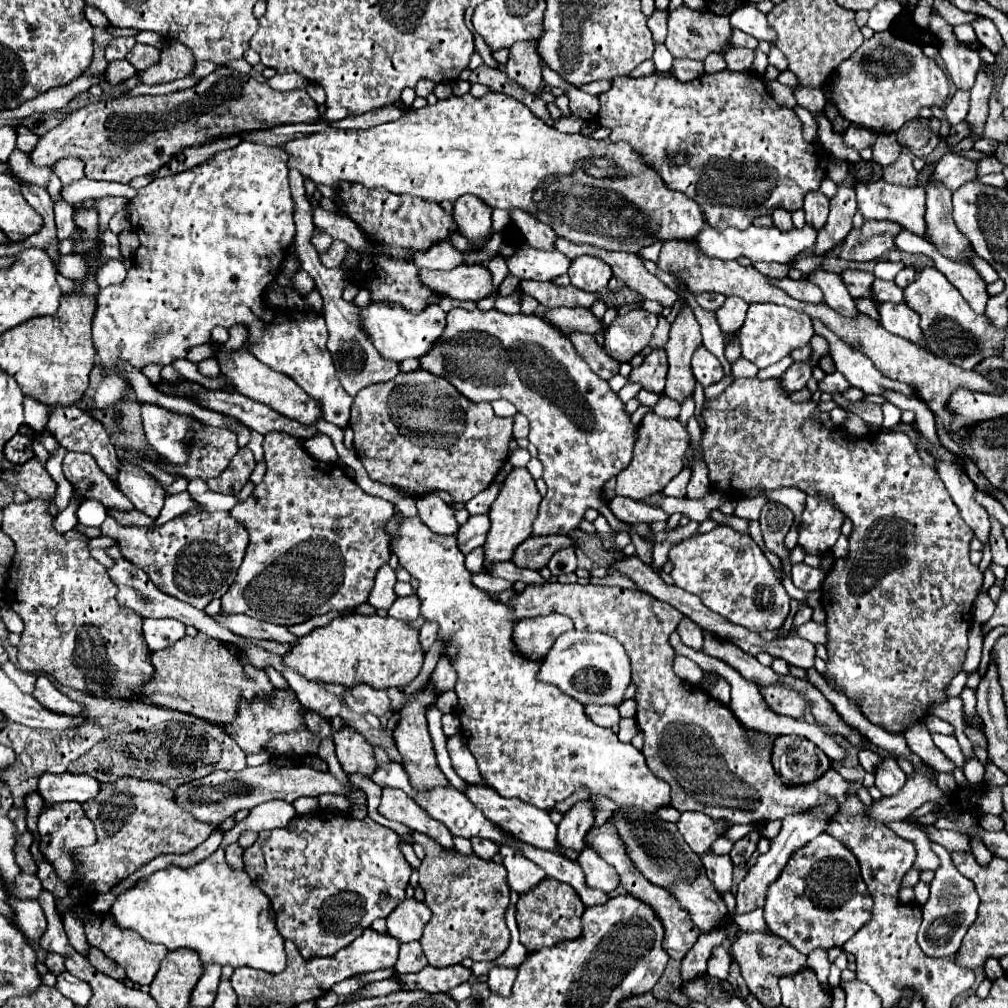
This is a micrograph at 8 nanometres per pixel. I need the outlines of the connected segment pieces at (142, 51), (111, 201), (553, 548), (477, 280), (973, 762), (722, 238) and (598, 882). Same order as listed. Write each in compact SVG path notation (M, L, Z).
M135 44L135 48L125 58L141 74L149 66L153 66L153 64L159 62L159 48L153 48L153 46L147 46L147 44Z
M101 198L101 200L85 200L85 206L97 206L99 210L99 234L103 234L109 226L109 218L113 218L115 210L127 208L127 198Z
M529 536L517 546L513 564L519 568L541 570L559 548L567 548L571 544L575 544L575 540L569 536Z
M457 266L453 270L421 270L421 282L457 300L481 300L495 292L491 272L481 266Z
M965 758L965 764L963 764L963 772L965 772L965 778L973 784L983 784L983 774L985 774L985 766L979 762L979 758Z
M749 226L747 230L737 230L737 228L727 228L727 230L717 230L717 228L705 228L697 238L695 244L701 250L701 254L711 256L711 258L721 258L721 260L735 260L739 256L747 256L751 262L779 262L779 264L791 264L797 254L809 250L815 246L817 232L811 226L805 226L801 230L793 228L789 232L781 232L775 226L773 228L757 228Z
M585 848L579 856L579 864L587 876L587 884L593 888L601 888L603 892L613 892L619 886L617 872L611 864L607 864L599 854L591 848Z

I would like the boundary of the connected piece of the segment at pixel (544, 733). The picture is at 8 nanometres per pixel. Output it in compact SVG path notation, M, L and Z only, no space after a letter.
M391 516L385 524L385 532L391 538L391 552L399 558L399 566L419 580L417 598L421 602L421 614L427 620L437 622L439 636L449 640L447 652L453 656L453 668L459 674L455 686L459 702L455 714L461 720L461 734L467 738L467 746L477 760L479 772L493 790L505 798L519 798L543 810L551 810L581 786L587 786L591 794L605 794L617 806L625 808L655 812L657 808L669 806L669 786L647 768L645 758L637 748L619 742L611 728L593 724L583 714L583 704L575 698L563 694L555 686L535 680L539 662L523 658L513 646L511 634L515 620L511 608L495 602L487 592L471 584L471 572L465 568L465 556L457 550L455 536L433 534L419 516L403 516L401 520Z

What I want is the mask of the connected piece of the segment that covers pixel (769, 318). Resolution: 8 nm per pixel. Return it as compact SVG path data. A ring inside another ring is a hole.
M751 304L747 310L747 318L745 324L739 330L739 338L741 338L741 354L751 360L757 368L767 368L769 364L779 362L781 358L789 356L791 350L807 346L809 340L813 338L813 326L811 326L811 318L803 312L785 308L785 306L777 306L777 304Z

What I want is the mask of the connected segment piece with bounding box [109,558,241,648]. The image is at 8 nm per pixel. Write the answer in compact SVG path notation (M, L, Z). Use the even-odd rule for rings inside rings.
M123 558L117 560L115 566L109 568L109 576L111 576L113 582L119 586L117 602L123 604L123 606L133 608L141 618L175 618L175 620L183 622L185 626L197 628L201 634L207 634L207 636L211 636L211 638L217 638L217 640L221 640L221 642L229 642L231 646L241 648L241 638L239 638L237 634L233 634L231 630L225 630L225 626L217 624L213 618L205 616L201 610L189 606L187 602L181 602L181 600L177 600L177 598L173 598L173 596L167 596L167 594L163 594L161 590L157 590L155 584L149 582L147 574L143 574L141 568L133 566L129 560L123 560Z

